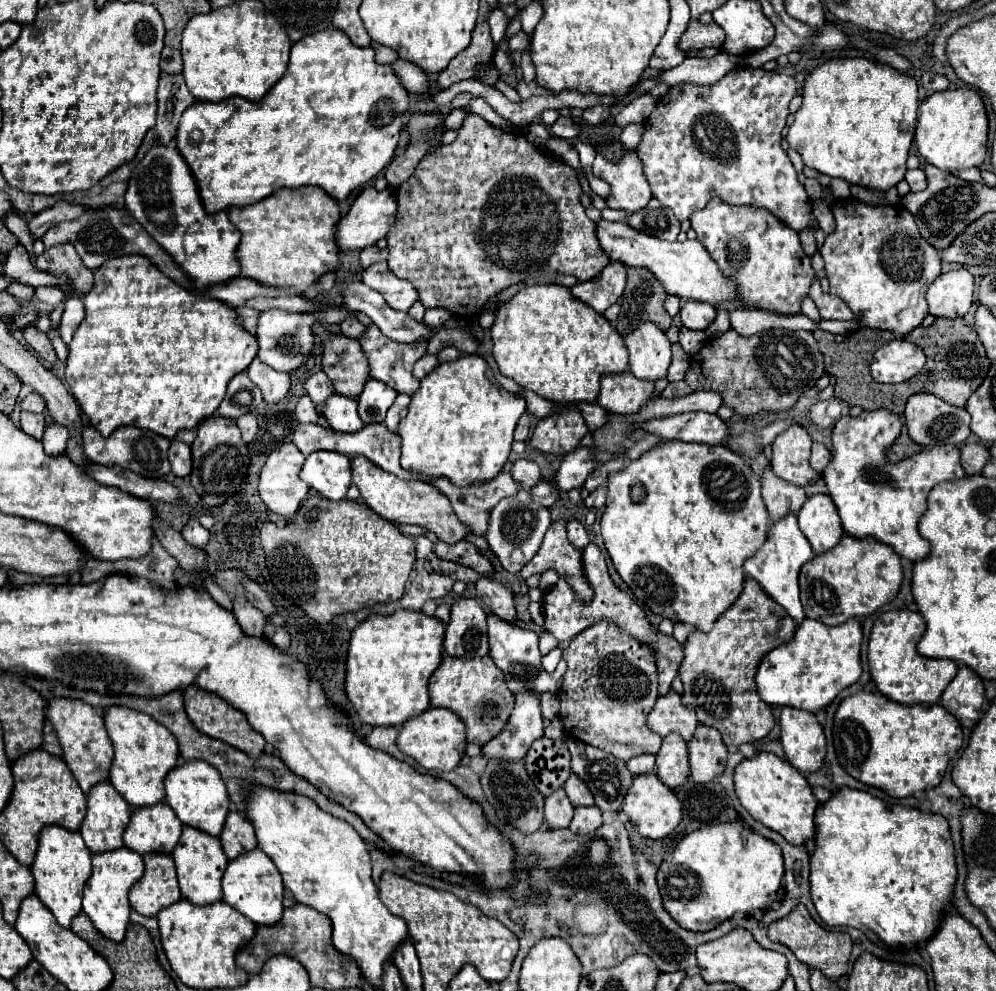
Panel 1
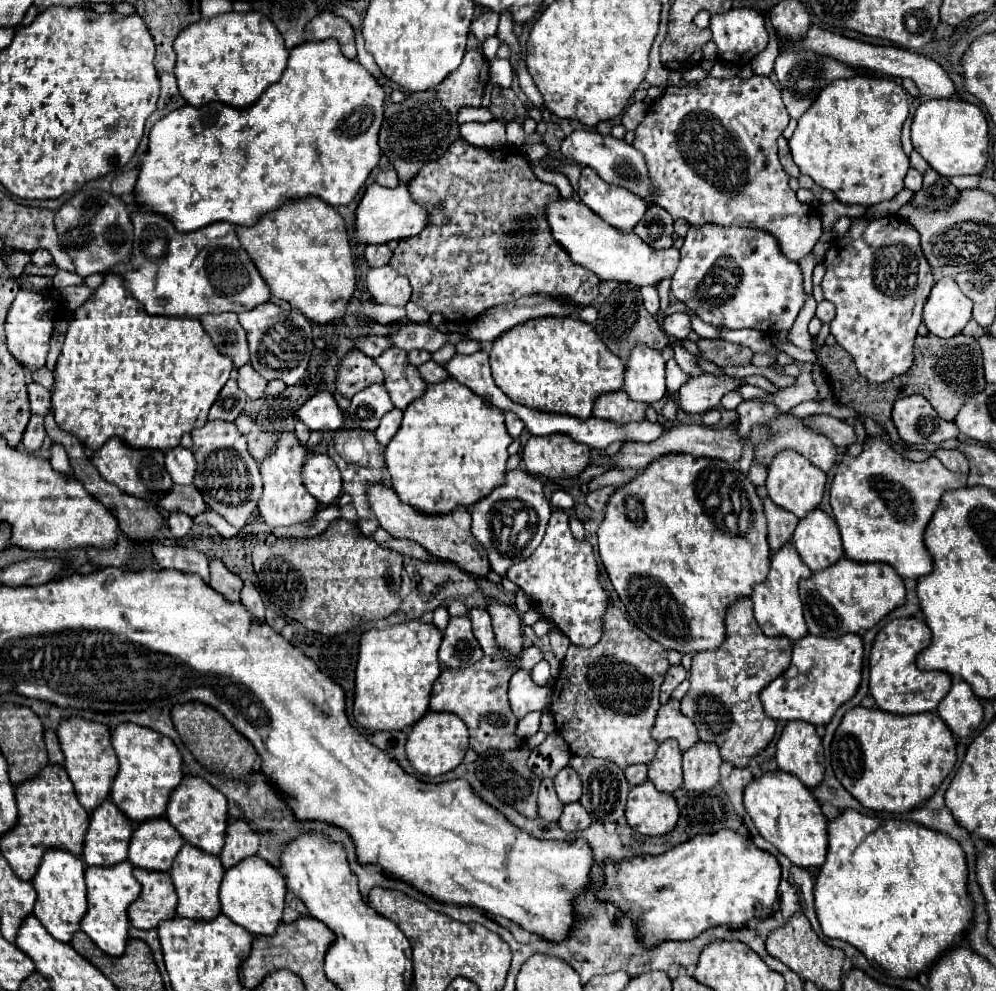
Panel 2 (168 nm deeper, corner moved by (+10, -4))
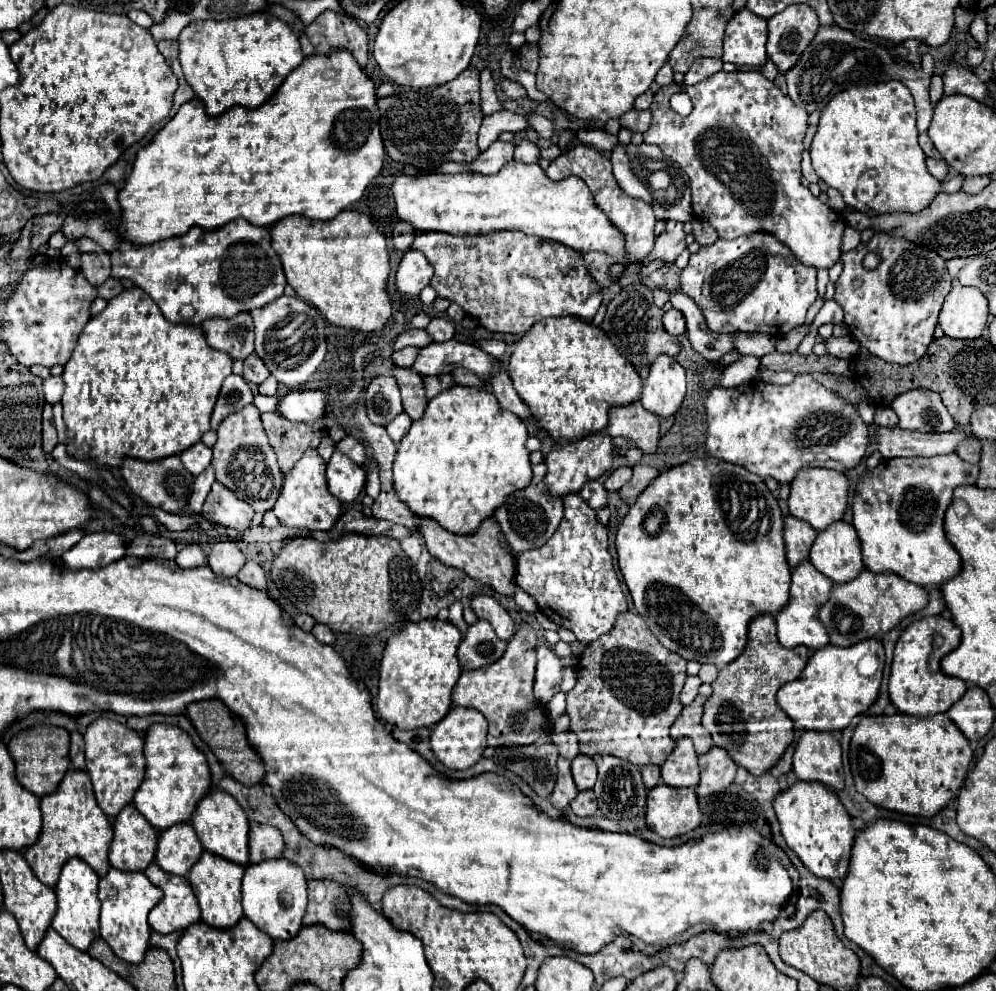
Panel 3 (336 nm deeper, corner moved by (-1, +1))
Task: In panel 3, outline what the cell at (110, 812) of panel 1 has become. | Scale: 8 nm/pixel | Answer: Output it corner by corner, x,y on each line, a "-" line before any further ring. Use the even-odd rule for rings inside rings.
126,805
112,821
114,839
110,843
110,865
120,871
144,871
154,861
158,843
156,829
136,811

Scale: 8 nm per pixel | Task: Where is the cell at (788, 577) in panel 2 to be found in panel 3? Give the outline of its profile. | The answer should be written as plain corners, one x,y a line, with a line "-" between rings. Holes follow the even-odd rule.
800,563
796,571
792,571
792,585
790,585
790,599
788,603
776,613
776,629
778,629
778,639
780,645
784,647
796,647
796,645
806,645
810,649
818,649
828,645
828,633
824,625
818,621
818,607
828,599
832,581
826,575
820,575
816,567
808,563

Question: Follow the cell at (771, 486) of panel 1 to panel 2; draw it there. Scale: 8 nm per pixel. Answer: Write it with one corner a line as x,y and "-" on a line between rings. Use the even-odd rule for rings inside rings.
769,498
763,500
763,504
765,504
767,524
769,524
769,536
767,536
767,540
769,540
771,552
777,552
787,542
791,542
793,532
795,532
799,520
791,512
785,512
783,508
777,508
777,504
773,504

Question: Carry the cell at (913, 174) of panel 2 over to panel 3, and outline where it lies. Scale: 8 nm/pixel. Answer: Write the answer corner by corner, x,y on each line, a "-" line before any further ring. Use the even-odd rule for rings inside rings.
926,159
926,167
928,167
928,173
934,175
936,179
944,179
946,173
948,173
948,165
944,161
936,161
936,159

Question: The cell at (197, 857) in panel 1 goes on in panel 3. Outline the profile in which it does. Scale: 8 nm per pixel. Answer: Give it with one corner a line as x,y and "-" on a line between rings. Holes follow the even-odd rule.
202,851
200,859
194,863
192,871
188,873
188,881
192,885
192,891
200,903
202,911
202,921
218,927
218,929
228,929
238,923
242,917
242,903
240,903
240,881
244,875
244,865
232,863
224,857
218,857
210,851

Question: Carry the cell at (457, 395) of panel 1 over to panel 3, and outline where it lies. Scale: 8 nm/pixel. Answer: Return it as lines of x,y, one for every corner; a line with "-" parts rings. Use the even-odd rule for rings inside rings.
450,387
428,401
422,419
412,421
410,431
400,441
394,459
394,487
400,499
410,507
414,515
436,519
444,529
456,535
468,535
498,509
504,499
532,479
532,469
526,449
528,431
518,415
500,411
496,395
484,387

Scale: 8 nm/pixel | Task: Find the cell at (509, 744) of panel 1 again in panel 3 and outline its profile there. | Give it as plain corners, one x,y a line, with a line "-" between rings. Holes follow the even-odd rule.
538,647
538,663
536,663
536,679
534,679
534,697
540,703
548,703
554,693
560,691
562,681
562,663
554,655
550,647

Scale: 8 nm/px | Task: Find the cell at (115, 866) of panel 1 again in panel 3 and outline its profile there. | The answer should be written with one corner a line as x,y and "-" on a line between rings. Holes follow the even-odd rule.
110,867
108,873
100,879
100,887
98,887
98,899
102,903
100,935
120,959
128,963
140,963
144,959
150,931
152,931
148,925
148,913
160,901
160,897
162,897
162,891
154,887
148,881
148,877
140,871
126,873
126,871
118,871

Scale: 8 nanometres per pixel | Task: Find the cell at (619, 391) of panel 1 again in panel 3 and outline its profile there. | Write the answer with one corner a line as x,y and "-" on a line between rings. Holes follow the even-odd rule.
640,401
614,407
608,411
606,433
610,437
628,437
638,449
642,449
644,453
652,453
656,451
660,439
658,417
646,411

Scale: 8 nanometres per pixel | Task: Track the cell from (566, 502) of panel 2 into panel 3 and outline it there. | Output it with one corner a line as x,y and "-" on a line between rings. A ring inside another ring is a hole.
592,481
592,483
586,483
580,491
580,497
592,507
592,509
600,509
600,507
606,507
606,489
600,481

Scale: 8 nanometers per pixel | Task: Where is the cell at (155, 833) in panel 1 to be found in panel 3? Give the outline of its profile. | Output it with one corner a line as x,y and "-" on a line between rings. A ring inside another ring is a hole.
176,823
164,829
158,837
158,849
154,855
156,865
172,875
186,877
190,867
204,851
190,823

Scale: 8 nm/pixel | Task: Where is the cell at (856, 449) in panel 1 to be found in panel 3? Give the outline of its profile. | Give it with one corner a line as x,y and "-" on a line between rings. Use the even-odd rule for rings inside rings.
956,453
910,459
898,457
866,469
856,483
852,511
854,529
862,543
864,567
874,573
892,571
920,587
940,587
960,571
960,555
944,533
944,511
958,485
974,485
978,465
962,461

